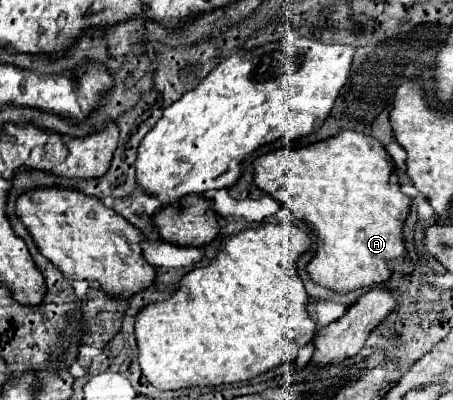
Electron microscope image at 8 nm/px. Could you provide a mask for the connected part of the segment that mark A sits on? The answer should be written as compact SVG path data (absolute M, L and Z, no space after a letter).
M345 131L337 137L319 141L315 145L299 147L295 151L271 151L255 159L255 183L261 191L281 201L297 219L311 225L319 237L319 251L307 265L309 277L327 289L337 293L351 293L375 283L387 281L395 271L403 271L405 243L403 225L411 209L411 199L401 193L397 175L391 173L395 167L385 147L369 135Z

